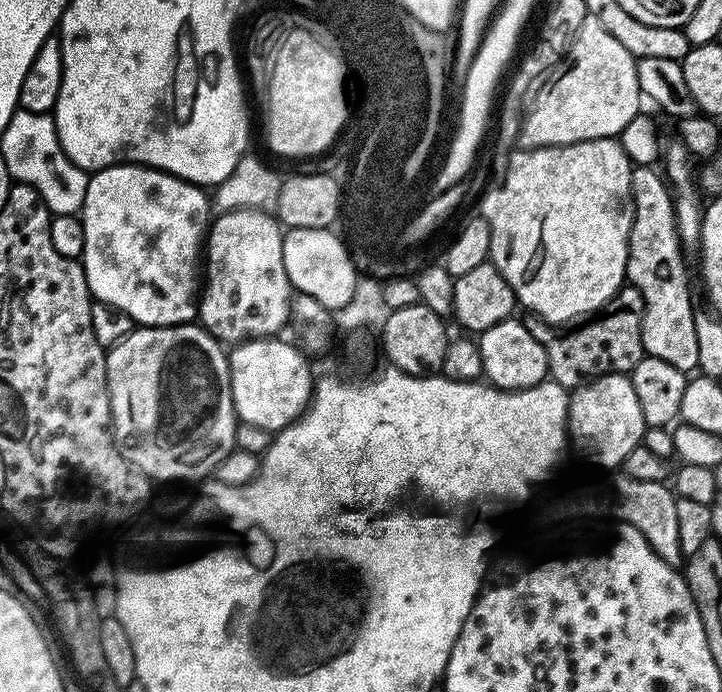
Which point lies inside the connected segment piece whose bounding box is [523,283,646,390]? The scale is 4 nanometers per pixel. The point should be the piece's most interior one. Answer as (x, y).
(610, 342)

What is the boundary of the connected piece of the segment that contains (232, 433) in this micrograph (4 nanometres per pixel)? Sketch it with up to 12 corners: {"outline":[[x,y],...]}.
{"outline":[[199,323],[107,349],[112,437],[143,476],[236,448],[225,345]]}

